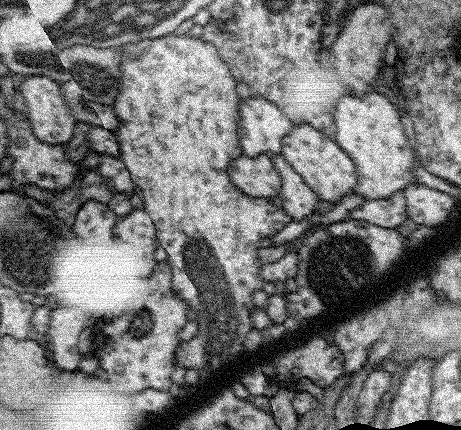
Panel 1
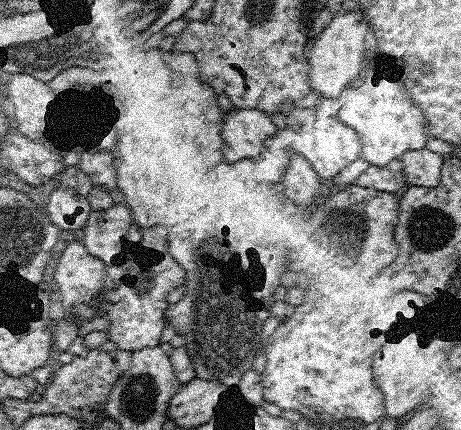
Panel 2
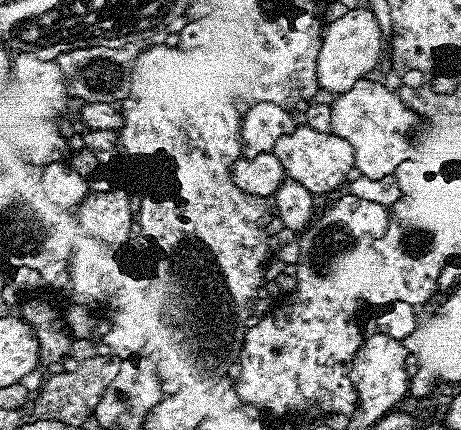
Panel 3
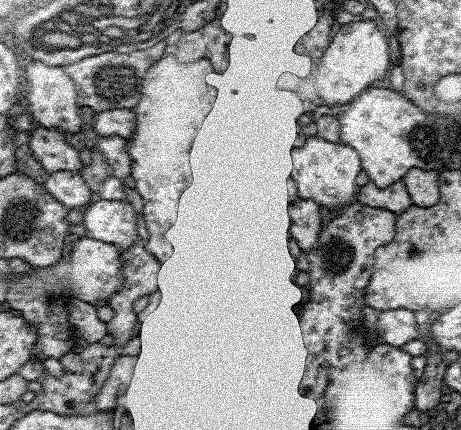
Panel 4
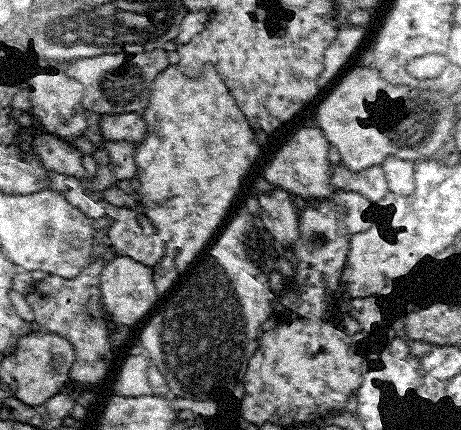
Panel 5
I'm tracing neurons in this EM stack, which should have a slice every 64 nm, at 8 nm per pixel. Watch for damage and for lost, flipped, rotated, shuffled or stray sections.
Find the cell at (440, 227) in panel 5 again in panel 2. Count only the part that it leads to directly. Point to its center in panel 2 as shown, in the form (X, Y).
(438, 225)

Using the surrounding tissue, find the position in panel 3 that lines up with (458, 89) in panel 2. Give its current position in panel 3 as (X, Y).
(446, 100)

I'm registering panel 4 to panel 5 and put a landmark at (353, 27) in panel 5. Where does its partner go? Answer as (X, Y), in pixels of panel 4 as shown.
(348, 22)

